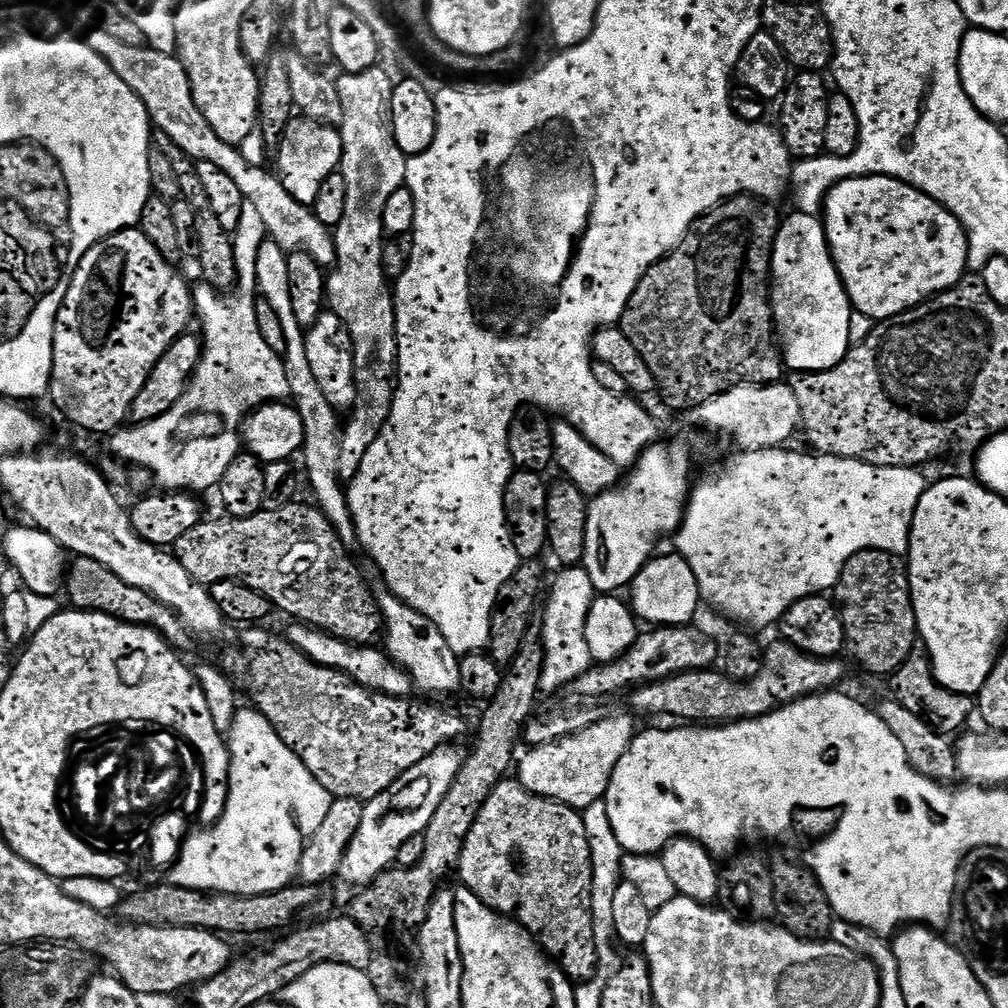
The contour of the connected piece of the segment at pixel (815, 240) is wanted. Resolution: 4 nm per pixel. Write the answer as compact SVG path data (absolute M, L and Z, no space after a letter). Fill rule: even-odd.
M793 211L793 216L785 215L783 217L780 229L774 242L774 254L772 255L772 312L775 320L775 335L778 337L779 347L782 349L784 363L792 372L821 372L830 370L844 361L844 356L848 353L850 347L850 318L854 311L852 303L848 301L848 295L844 289L844 283L840 281L840 275L836 269L836 264L832 261L832 251L828 249L828 239L824 233L824 225L819 215L811 216L810 214L800 211Z

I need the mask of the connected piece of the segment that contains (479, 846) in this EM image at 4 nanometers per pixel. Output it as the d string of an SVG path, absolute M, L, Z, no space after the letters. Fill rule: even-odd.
M505 778L500 781L500 785L486 798L474 826L470 826L470 834L462 846L462 854L458 865L459 883L463 887L469 888L474 895L479 898L487 908L493 908L495 912L512 917L517 924L523 928L540 943L548 959L553 964L557 964L573 982L583 982L593 980L596 977L596 970L600 966L600 955L594 942L594 922L592 921L592 855L590 854L590 842L586 838L586 826L584 817L577 809L559 804L557 800L542 798L530 790L526 790L519 782L512 778Z

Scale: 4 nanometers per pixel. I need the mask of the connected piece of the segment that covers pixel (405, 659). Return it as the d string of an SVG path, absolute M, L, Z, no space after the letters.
M388 588L375 591L384 619L384 648L396 664L408 673L417 691L428 694L450 694L461 687L460 659L450 648L438 626L409 604L402 602Z

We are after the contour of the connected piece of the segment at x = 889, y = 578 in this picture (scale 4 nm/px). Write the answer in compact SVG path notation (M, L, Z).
M873 548L868 549L867 552L854 554L854 558L846 562L840 581L836 583L834 600L840 609L847 655L852 655L866 671L884 678L891 677L892 673L900 669L902 662L910 658L912 649L918 644L916 615L905 557L879 552Z

